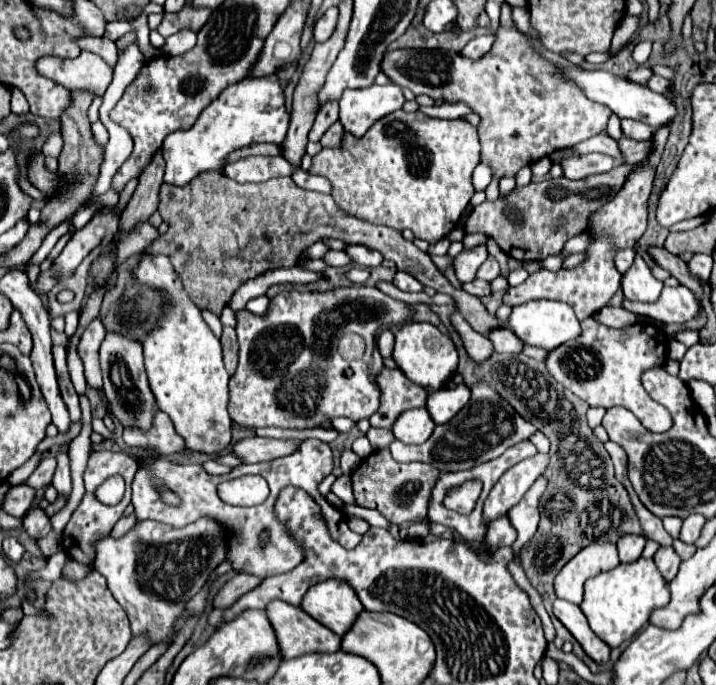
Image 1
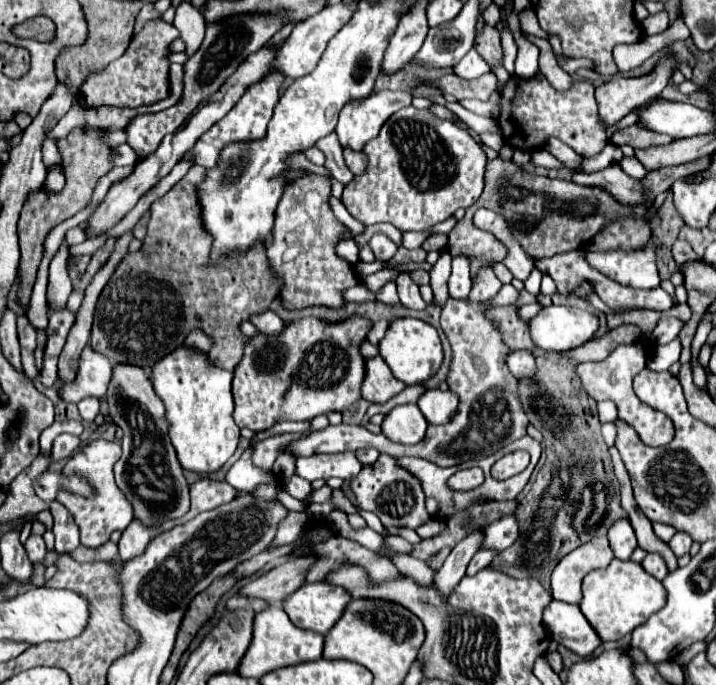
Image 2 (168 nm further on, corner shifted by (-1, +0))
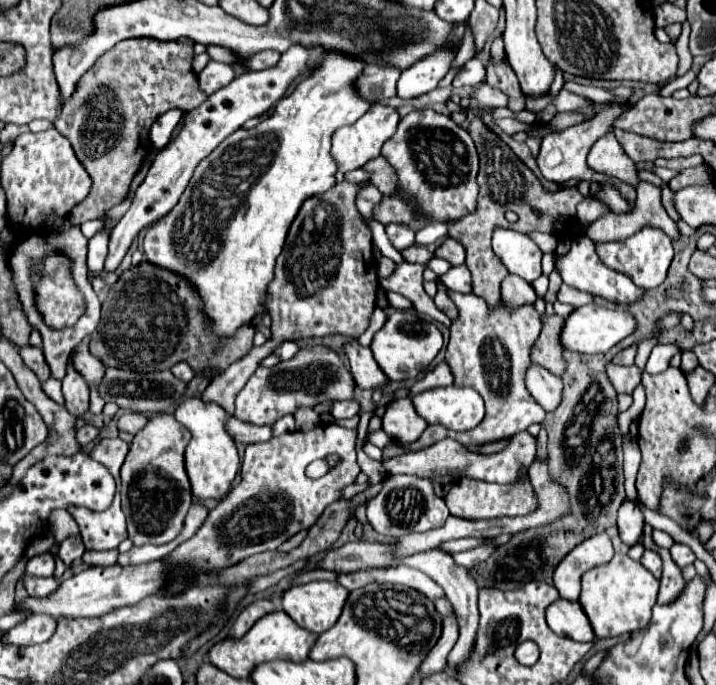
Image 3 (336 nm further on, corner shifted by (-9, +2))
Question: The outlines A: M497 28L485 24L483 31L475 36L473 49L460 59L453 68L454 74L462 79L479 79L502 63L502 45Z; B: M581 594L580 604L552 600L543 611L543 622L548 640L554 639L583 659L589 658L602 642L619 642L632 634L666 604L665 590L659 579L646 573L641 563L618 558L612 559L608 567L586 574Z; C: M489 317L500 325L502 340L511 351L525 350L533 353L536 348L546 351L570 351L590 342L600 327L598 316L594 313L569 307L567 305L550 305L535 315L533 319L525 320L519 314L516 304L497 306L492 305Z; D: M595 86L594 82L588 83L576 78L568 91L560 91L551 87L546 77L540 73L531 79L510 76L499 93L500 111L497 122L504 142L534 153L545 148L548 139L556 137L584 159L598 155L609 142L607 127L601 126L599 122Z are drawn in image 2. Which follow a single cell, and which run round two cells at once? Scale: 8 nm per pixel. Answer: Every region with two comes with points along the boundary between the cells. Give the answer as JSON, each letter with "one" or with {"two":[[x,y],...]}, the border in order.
{"A":{"two":[[473,48],[483,58],[491,68]]},"B":{"two":[[579,604],[578,606],[586,621],[602,641]]},"C":{"two":[[529,320],[529,335],[537,347]]},"D":"one"}

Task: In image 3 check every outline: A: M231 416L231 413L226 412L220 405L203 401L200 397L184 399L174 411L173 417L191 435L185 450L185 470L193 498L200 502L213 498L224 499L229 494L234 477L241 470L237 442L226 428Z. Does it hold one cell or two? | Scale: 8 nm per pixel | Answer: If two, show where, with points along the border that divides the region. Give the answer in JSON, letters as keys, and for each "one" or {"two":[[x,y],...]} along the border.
{"A":"one"}

